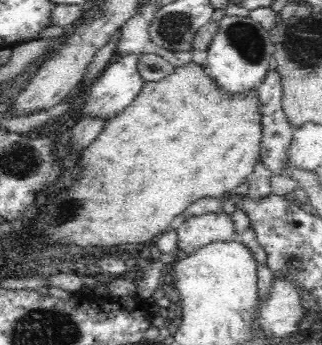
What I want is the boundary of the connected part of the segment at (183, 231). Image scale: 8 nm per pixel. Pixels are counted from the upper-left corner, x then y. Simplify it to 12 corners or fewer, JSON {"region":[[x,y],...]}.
{"region":[[233,214],[190,215],[176,229],[182,256],[214,239],[237,237]]}

